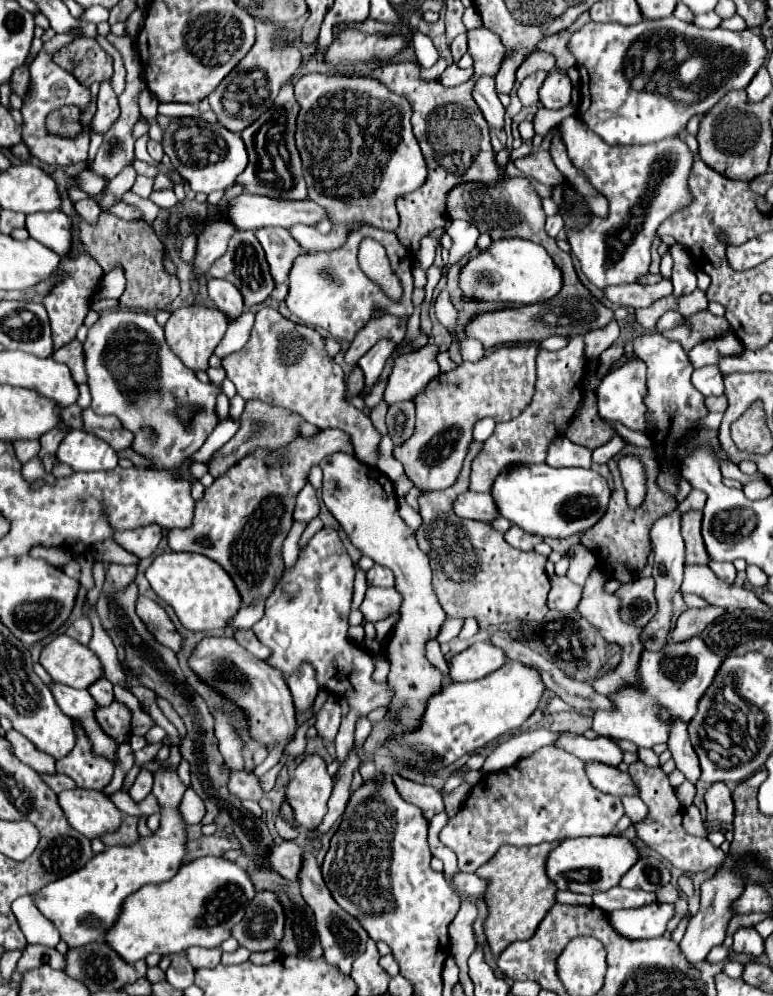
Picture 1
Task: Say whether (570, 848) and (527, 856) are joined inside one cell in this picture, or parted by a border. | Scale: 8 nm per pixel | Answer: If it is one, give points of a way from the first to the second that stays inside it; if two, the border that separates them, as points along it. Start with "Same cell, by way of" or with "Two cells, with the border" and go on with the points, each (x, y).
Two cells, with the border (558, 890), (557, 884), (551, 881), (547, 875), (546, 862), (551, 851), (558, 847), (562, 840)

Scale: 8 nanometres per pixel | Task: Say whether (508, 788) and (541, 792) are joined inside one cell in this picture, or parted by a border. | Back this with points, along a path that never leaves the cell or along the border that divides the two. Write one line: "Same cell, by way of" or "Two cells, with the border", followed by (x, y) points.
Same cell, by way of (524, 792)

